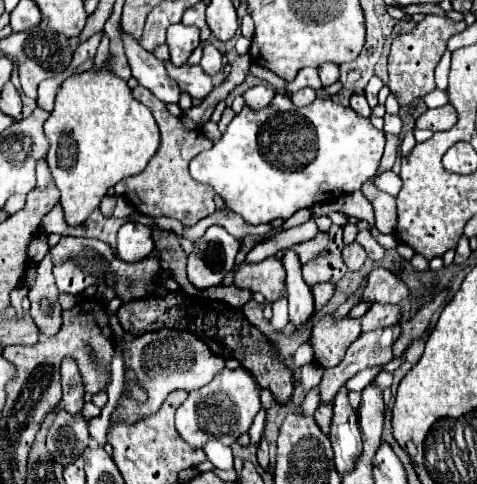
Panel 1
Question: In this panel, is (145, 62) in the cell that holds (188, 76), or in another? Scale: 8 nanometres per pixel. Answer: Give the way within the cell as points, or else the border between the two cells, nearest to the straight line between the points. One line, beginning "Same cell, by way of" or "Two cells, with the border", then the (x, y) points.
Two cells, with the border (166, 62), (167, 70), (169, 71), (170, 77), (173, 77), (176, 80), (176, 83), (178, 83), (178, 85), (180, 86), (181, 92)

